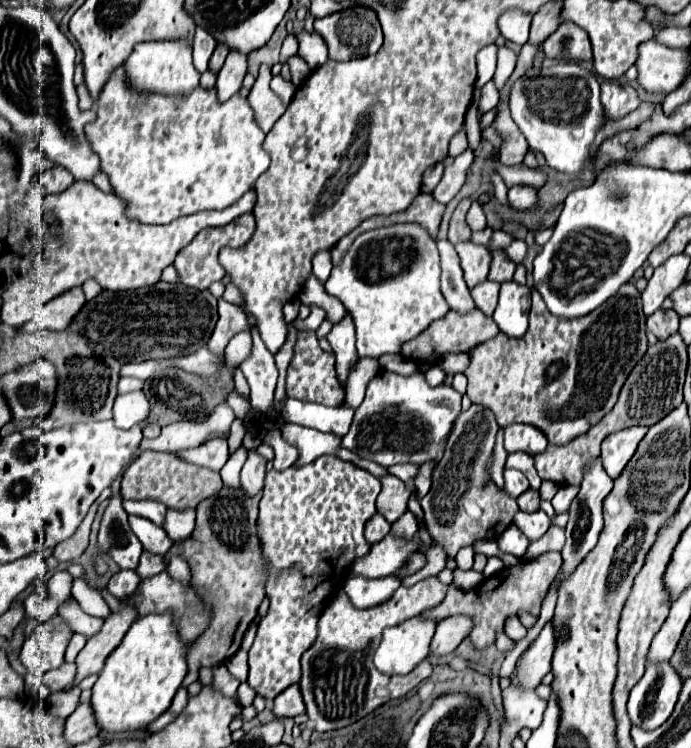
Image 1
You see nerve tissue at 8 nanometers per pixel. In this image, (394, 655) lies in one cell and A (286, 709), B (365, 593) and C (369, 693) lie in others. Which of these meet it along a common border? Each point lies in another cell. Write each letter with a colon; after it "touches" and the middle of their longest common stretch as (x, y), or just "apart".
A: apart
B: apart
C: touches (379, 644)

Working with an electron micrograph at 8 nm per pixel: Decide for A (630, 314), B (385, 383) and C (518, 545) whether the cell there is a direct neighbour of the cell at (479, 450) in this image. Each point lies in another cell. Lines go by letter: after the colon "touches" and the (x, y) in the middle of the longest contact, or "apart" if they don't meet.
A: touches (489, 409)
B: touches (448, 436)
C: touches (504, 531)

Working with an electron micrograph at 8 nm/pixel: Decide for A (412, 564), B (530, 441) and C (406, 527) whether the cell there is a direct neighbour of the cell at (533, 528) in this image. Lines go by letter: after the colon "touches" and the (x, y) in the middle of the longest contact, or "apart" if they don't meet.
A: apart
B: apart
C: apart

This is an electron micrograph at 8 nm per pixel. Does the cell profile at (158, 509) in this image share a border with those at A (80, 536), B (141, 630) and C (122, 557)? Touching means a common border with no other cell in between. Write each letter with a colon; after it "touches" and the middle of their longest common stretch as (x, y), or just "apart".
A: apart
B: apart
C: touches (124, 509)

